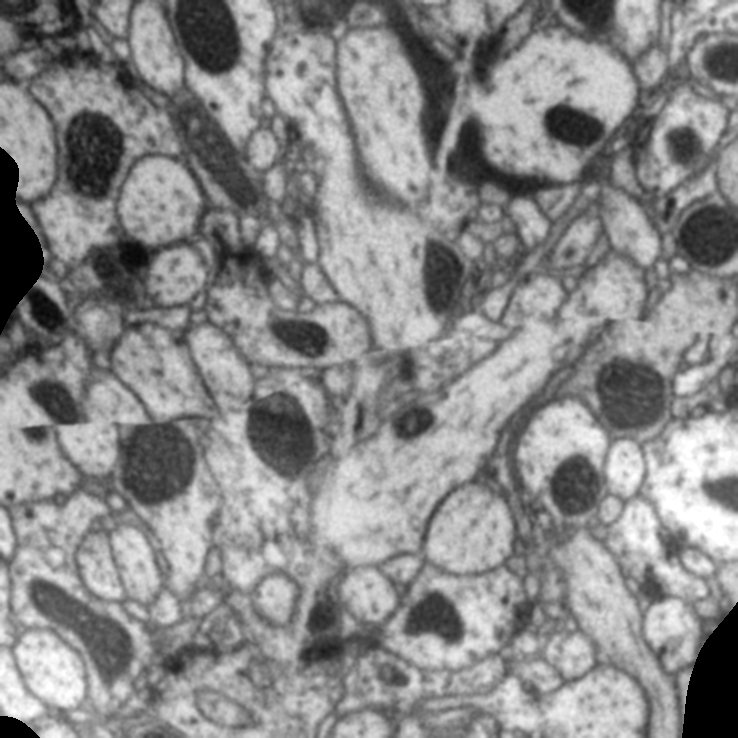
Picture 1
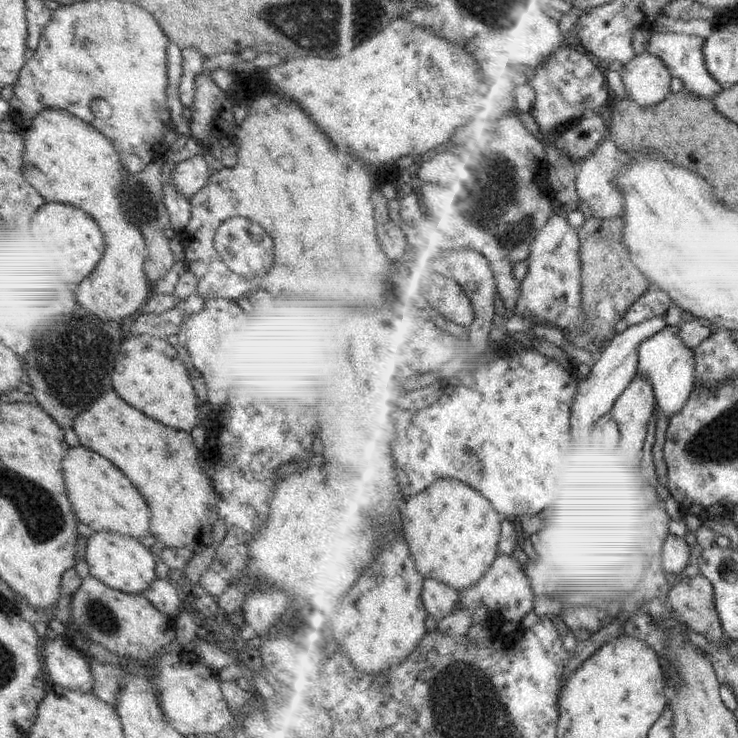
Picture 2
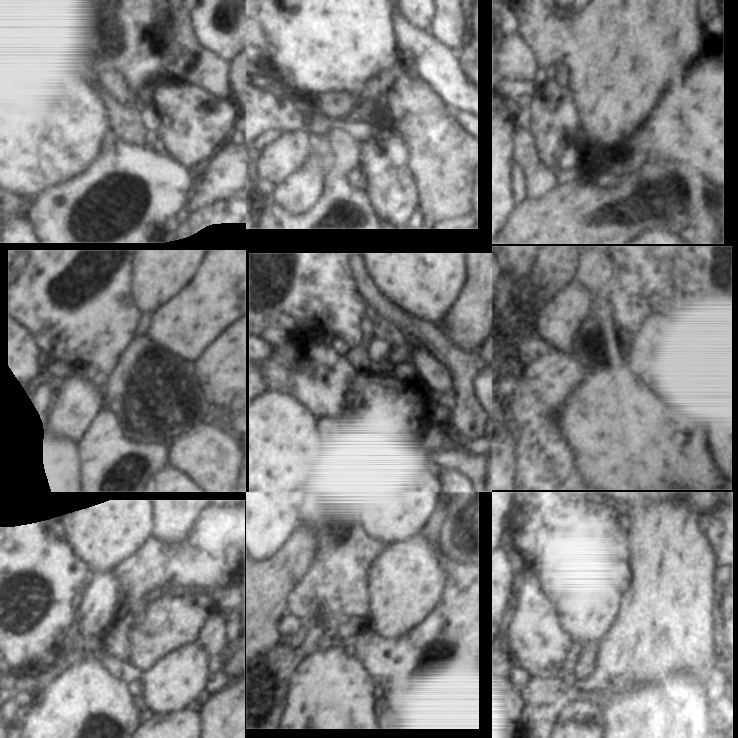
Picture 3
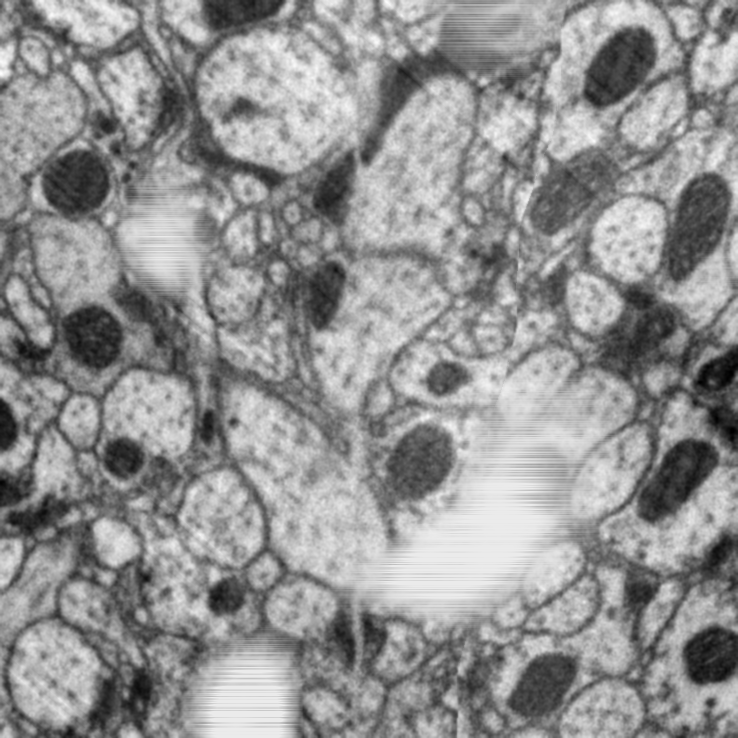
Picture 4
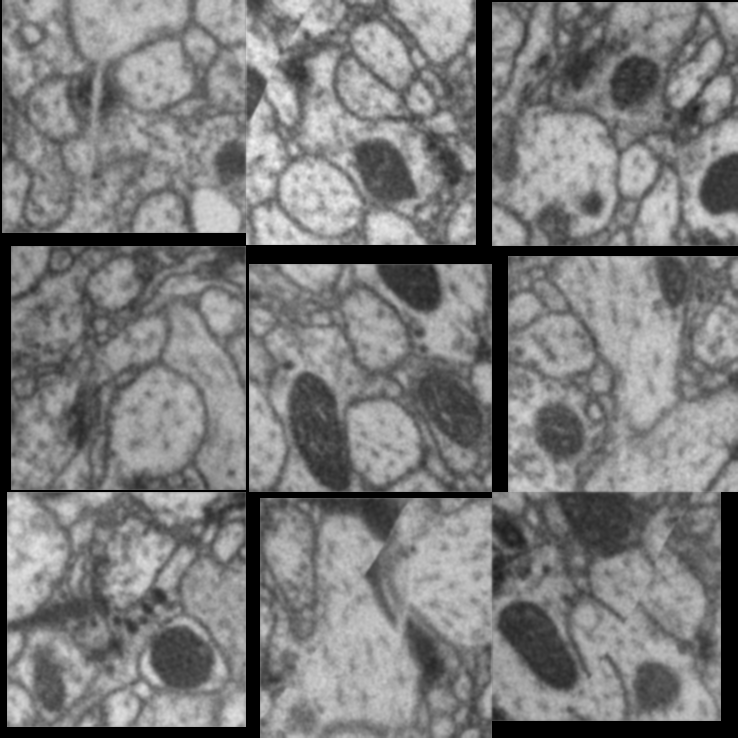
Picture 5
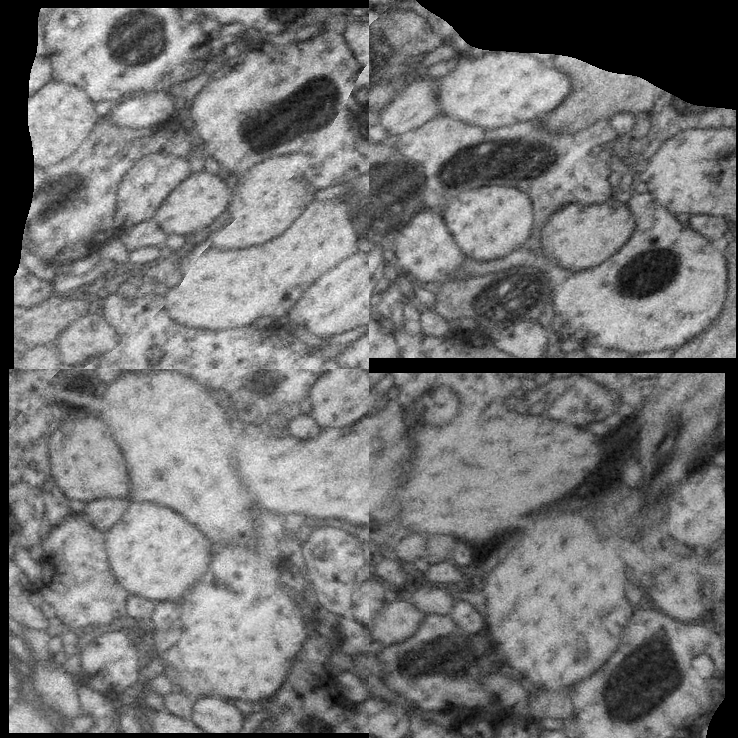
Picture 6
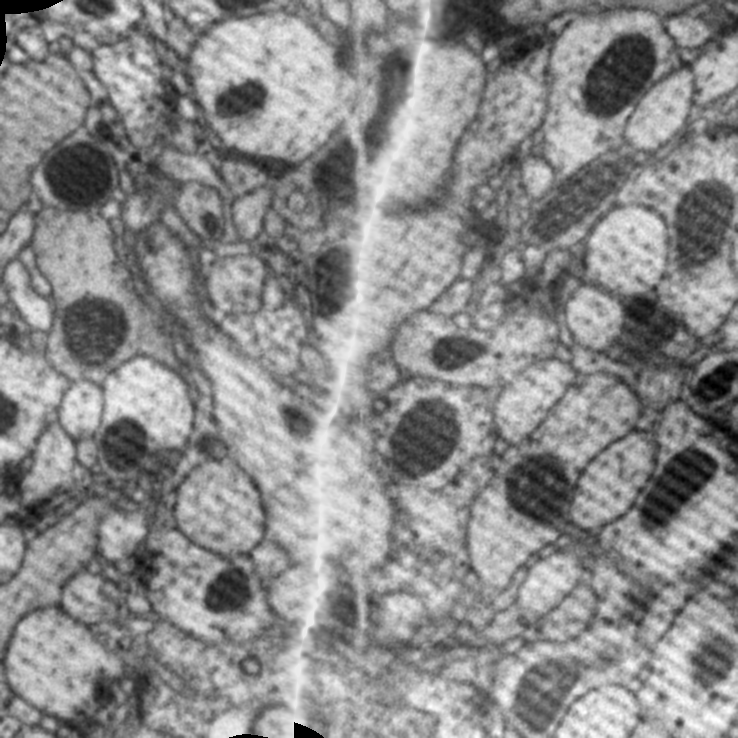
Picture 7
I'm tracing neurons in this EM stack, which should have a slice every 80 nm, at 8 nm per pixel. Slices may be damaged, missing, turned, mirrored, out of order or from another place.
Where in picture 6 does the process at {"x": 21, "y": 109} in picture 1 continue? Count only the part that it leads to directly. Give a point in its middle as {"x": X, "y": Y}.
{"x": 493, "y": 88}

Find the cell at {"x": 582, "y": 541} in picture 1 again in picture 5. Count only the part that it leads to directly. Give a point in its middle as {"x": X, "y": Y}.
{"x": 229, "y": 460}

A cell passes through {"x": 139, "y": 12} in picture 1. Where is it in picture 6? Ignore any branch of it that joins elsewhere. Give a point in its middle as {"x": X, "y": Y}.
{"x": 577, "y": 234}

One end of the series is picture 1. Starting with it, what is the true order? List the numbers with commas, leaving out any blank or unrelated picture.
1, 7, 4, 5, 6, 3, 2

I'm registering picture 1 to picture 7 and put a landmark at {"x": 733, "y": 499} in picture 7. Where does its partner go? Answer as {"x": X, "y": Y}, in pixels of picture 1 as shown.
{"x": 1, "y": 418}

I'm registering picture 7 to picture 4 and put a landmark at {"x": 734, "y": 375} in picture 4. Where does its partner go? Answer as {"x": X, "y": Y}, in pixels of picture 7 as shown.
{"x": 732, "y": 385}

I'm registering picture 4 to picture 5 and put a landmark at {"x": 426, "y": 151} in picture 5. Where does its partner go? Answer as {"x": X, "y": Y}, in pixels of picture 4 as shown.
{"x": 502, "y": 661}

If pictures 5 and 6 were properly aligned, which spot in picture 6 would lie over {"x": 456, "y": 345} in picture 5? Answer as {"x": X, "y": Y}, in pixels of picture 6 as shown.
{"x": 571, "y": 309}

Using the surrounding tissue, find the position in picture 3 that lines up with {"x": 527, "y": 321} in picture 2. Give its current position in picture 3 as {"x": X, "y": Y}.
{"x": 357, "y": 128}

